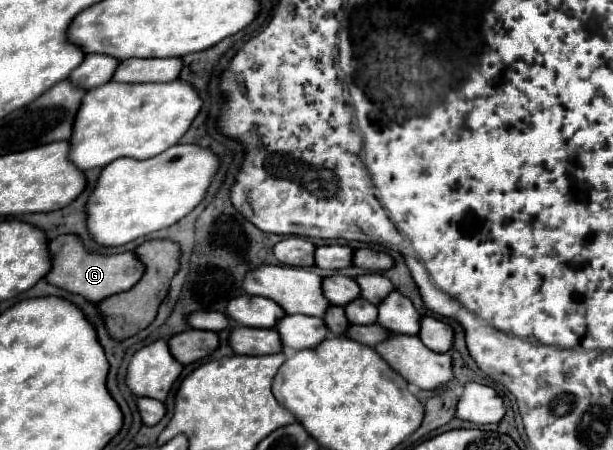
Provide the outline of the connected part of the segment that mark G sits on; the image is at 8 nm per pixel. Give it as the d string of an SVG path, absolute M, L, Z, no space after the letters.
M59 235L57 239L53 239L49 243L49 251L53 257L53 267L47 273L47 281L69 293L79 293L79 295L87 297L89 301L101 301L119 291L127 291L145 273L145 265L135 255L135 251L113 253L113 255L91 253L85 249L83 241L77 235Z

